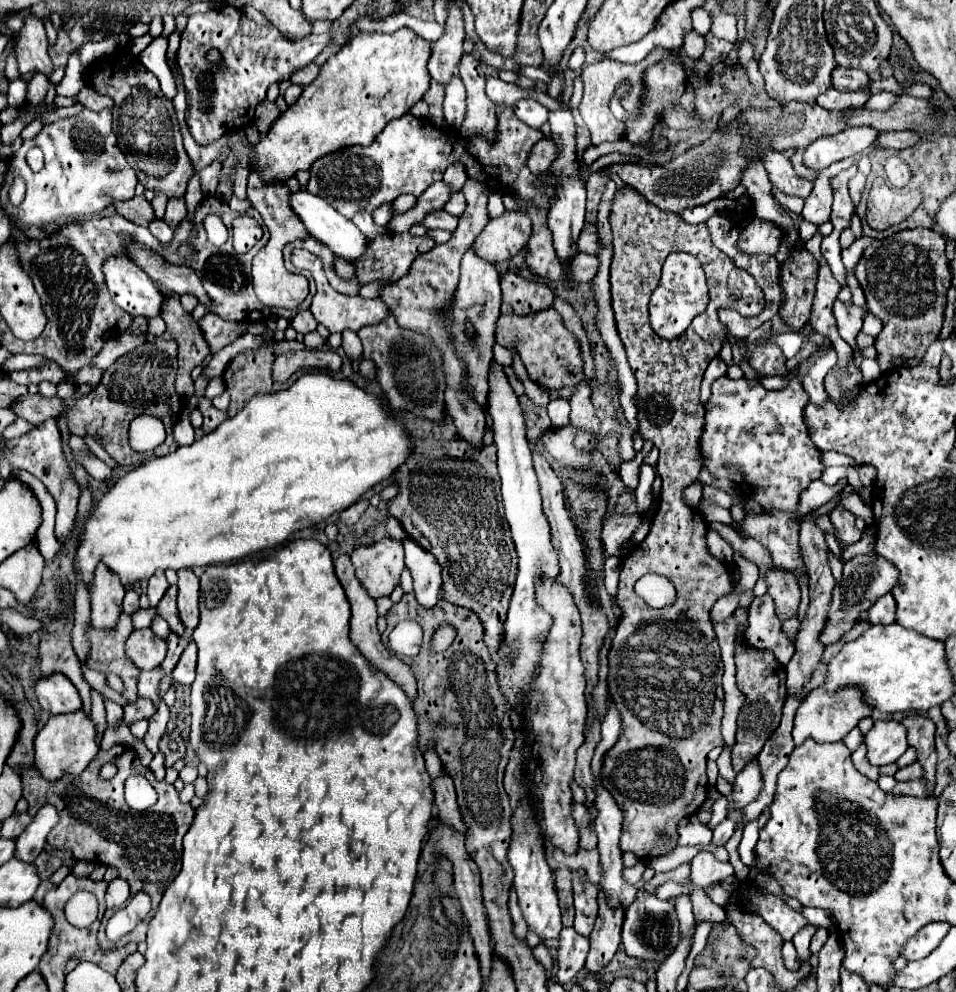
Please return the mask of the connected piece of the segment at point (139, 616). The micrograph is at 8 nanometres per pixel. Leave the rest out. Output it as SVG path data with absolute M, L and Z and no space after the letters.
M150 608L150 610L138 610L136 614L132 614L134 626L136 626L136 628L150 628L150 624L152 624L152 620L154 620L154 614L156 614L154 608Z

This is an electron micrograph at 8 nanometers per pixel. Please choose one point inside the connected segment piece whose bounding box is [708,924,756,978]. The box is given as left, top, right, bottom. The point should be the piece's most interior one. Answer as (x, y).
(725, 939)

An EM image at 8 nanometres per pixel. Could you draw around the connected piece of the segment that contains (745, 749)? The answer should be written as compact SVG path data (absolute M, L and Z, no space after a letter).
M740 640L736 642L736 686L746 696L744 706L740 708L738 716L738 732L736 732L736 744L732 750L732 768L734 772L740 772L748 760L754 760L764 742L770 738L770 732L774 732L780 724L782 706L786 700L786 684L784 684L784 666L774 658L768 650L754 650L744 646Z

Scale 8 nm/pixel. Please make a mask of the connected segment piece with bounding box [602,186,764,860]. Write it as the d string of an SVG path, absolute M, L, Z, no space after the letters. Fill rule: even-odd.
M622 186L616 190L610 208L610 228L612 228L612 244L614 244L614 258L610 266L610 284L612 284L612 306L616 314L616 328L626 346L630 368L638 382L638 432L644 440L654 442L659 449L658 476L662 480L662 502L658 512L651 521L650 534L634 546L628 556L624 556L622 570L620 570L620 586L618 586L618 606L622 608L622 620L618 622L612 648L608 654L610 660L610 674L608 674L608 688L610 696L620 708L622 728L620 740L604 754L604 768L602 768L602 784L608 788L620 810L624 812L624 828L620 838L622 852L632 852L640 860L662 856L676 848L676 826L682 818L696 814L696 810L706 800L706 754L722 746L720 734L720 720L722 720L722 704L724 704L724 690L722 690L722 660L720 660L720 646L716 634L712 630L708 612L710 604L724 596L730 588L728 566L714 556L708 554L704 536L708 526L704 518L694 512L682 498L686 486L690 486L700 474L700 436L704 430L704 406L700 404L700 384L710 360L722 348L722 334L726 326L718 320L720 308L730 308L740 312L742 316L758 316L764 310L764 294L756 280L746 272L734 266L734 262L722 254L708 236L706 224L688 224L680 214L664 212L644 200L634 188ZM672 252L686 252L692 254L702 264L706 272L706 282L710 290L710 304L708 308L698 314L688 330L674 338L664 340L656 336L650 328L648 320L648 302L650 294L656 290L660 282L662 264L668 254ZM656 572L664 574L670 582L674 582L678 590L676 604L652 610L644 604L640 596L634 592L636 580L644 574ZM668 834L670 842L660 846L658 836Z

